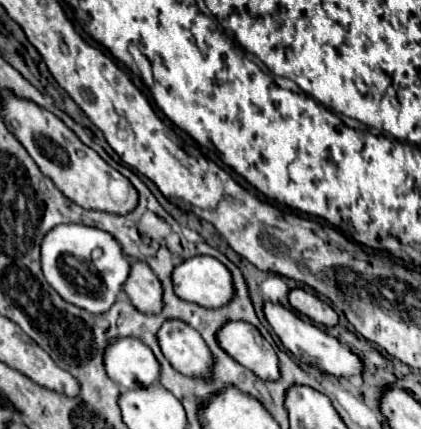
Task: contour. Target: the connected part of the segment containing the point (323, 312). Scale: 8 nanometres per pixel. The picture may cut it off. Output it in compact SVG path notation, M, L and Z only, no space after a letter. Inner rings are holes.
M293 289L289 293L289 303L291 303L293 309L297 309L303 315L307 315L315 323L321 323L325 327L337 325L337 319L339 319L337 313L333 311L331 305L323 303L317 295L311 295L311 293L303 291L303 289Z

